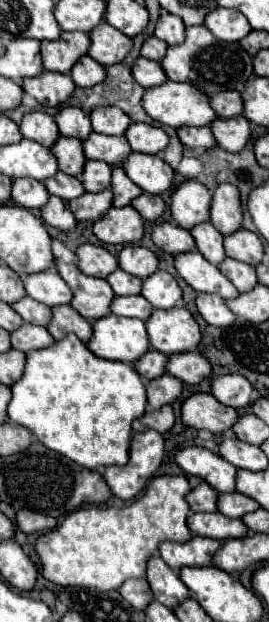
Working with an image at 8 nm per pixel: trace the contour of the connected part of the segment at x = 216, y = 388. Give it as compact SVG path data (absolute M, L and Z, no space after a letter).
M224 374L210 380L210 394L224 406L244 408L250 404L252 384L240 374Z

